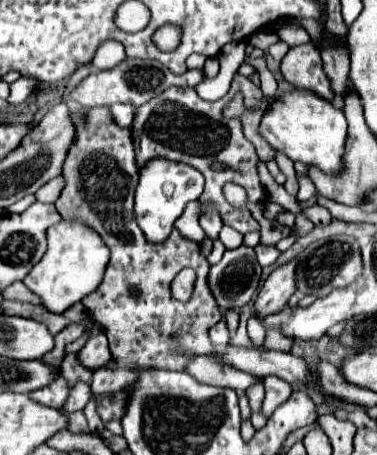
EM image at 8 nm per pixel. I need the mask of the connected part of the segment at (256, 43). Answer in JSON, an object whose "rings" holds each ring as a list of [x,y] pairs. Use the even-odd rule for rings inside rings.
{"rings":[[[256,32],[254,36],[248,38],[248,42],[250,42],[254,48],[262,48],[262,50],[266,50],[268,46],[272,46],[276,40],[278,40],[278,36],[272,34],[272,32]]]}

